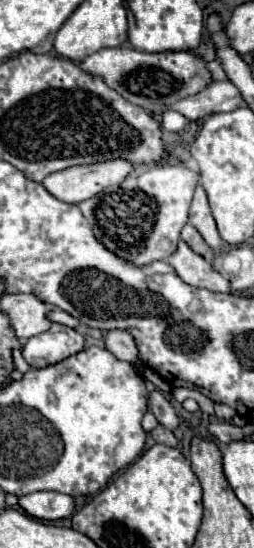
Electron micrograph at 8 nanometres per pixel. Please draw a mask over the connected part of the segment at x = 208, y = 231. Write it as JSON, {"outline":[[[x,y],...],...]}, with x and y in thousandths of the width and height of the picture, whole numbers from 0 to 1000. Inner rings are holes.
{"outline":[[[776,341],[768,349],[768,359],[760,359],[760,374],[744,381],[744,407],[799,429],[807,443],[854,462],[870,454],[870,432],[854,425],[854,414],[846,414],[846,400],[831,392],[831,381],[823,381],[823,370],[815,370],[815,356],[799,349],[799,341]]]}

